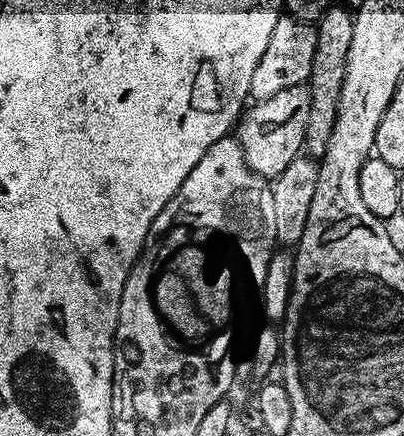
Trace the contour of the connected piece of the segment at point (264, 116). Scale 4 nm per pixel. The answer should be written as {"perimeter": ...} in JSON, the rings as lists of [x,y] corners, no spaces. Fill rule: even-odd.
{"perimeter":[[[301,84],[297,87],[285,87],[285,91],[280,91],[278,95],[248,104],[244,108],[237,122],[237,136],[241,151],[245,151],[245,163],[249,163],[254,173],[276,179],[293,163],[295,157],[303,153],[310,98],[310,88]]]}

